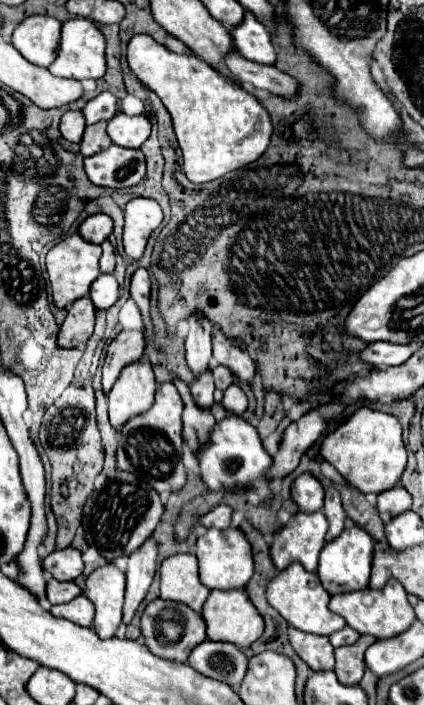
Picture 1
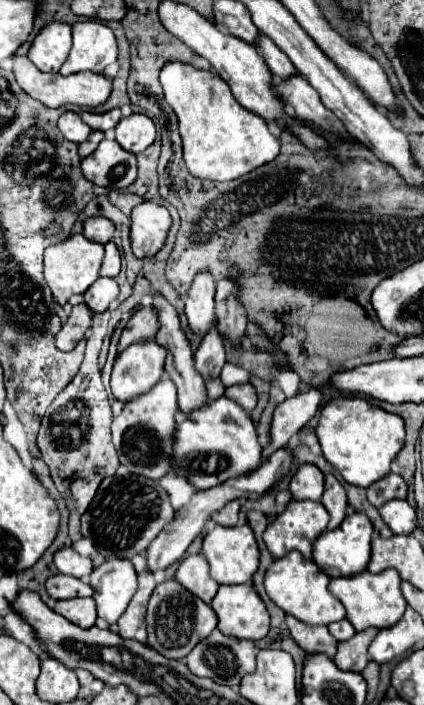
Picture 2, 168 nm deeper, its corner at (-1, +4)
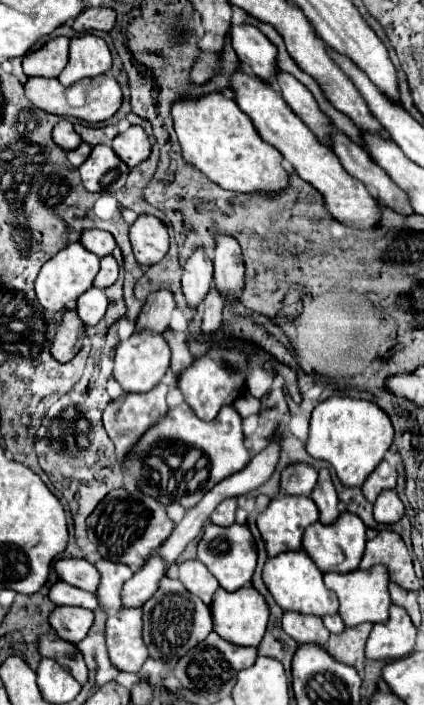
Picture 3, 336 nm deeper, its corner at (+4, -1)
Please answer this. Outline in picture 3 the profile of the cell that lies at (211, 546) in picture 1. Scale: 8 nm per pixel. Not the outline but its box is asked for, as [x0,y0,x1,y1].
[198,523,256,591]

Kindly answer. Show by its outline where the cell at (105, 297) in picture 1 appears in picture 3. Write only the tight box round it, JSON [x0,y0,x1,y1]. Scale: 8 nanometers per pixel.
[76,289,108,325]

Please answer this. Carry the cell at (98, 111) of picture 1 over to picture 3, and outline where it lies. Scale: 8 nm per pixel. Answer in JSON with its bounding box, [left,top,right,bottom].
[74,123,118,145]

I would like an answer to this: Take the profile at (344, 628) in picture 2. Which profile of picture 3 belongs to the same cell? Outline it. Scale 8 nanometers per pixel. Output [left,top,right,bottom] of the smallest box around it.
[322,615,344,633]

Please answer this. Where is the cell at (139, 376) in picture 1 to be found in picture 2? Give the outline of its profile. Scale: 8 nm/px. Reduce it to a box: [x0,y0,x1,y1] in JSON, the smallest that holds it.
[111,340,165,402]

